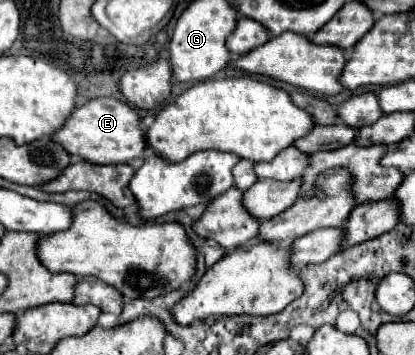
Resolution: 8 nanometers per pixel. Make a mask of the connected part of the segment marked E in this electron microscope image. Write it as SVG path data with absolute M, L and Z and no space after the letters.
M98 97L72 109L68 121L64 121L64 125L52 133L50 139L56 141L56 145L64 145L70 155L78 155L80 159L92 161L94 165L128 163L146 151L144 131L138 127L138 123L140 117L130 105L112 97Z

